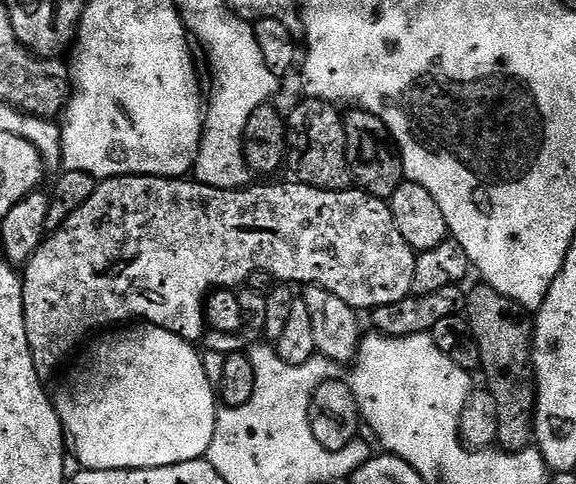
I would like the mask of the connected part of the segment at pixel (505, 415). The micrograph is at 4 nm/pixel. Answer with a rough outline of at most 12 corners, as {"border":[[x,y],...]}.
{"border":[[479,284],[466,294],[499,449],[534,442],[529,311]]}

